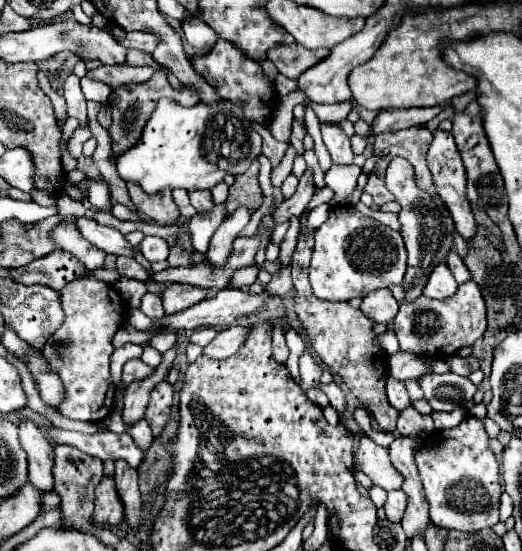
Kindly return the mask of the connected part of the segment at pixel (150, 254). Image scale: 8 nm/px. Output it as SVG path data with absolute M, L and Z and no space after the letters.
M147 237L147 239L143 239L139 249L141 249L143 257L147 261L151 261L151 263L153 261L165 261L167 255L169 255L169 245L161 237Z

